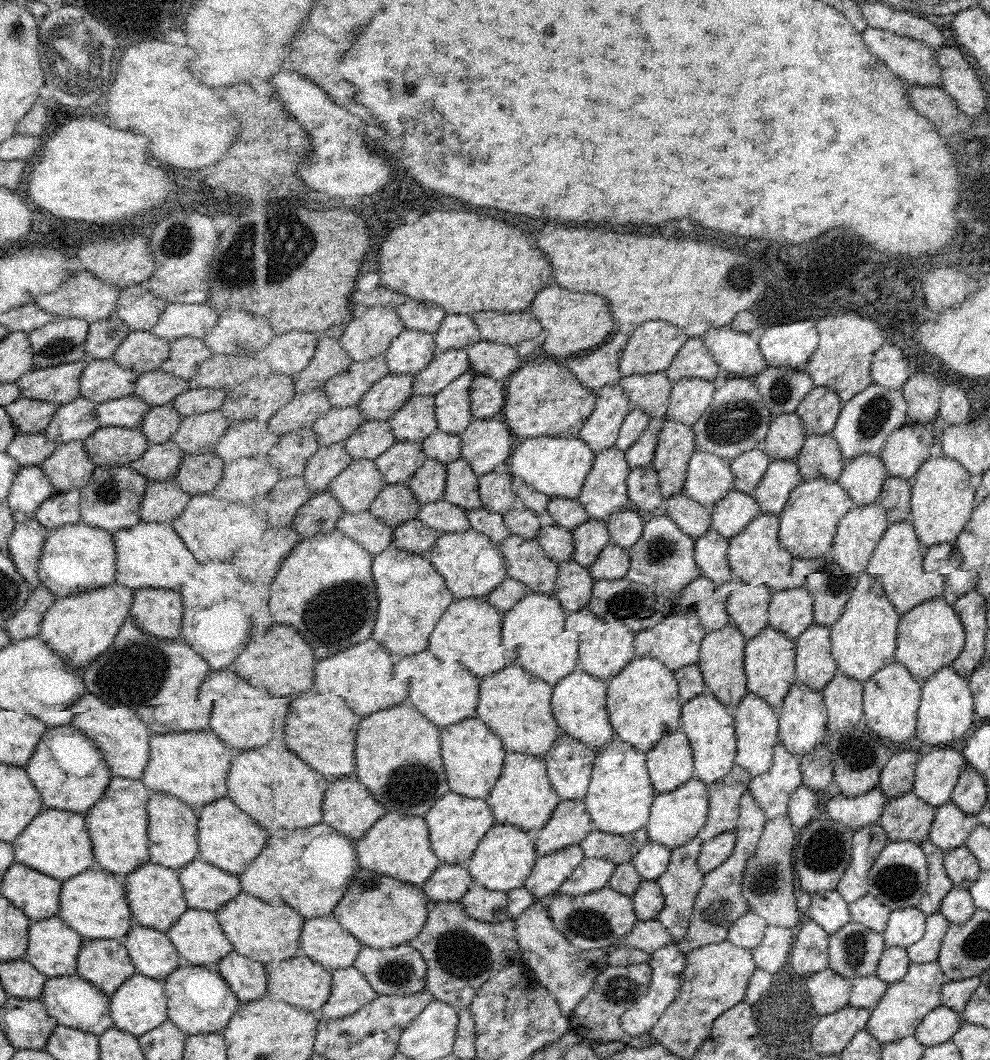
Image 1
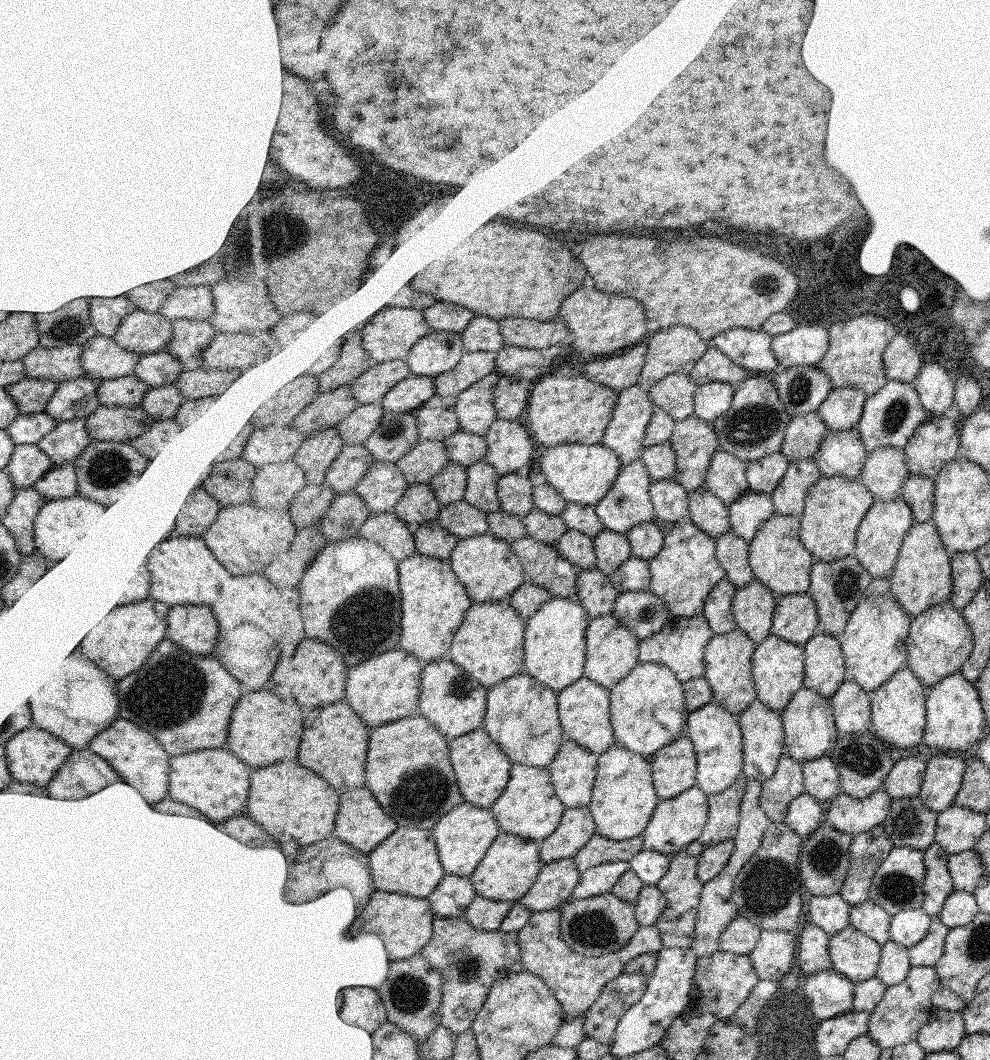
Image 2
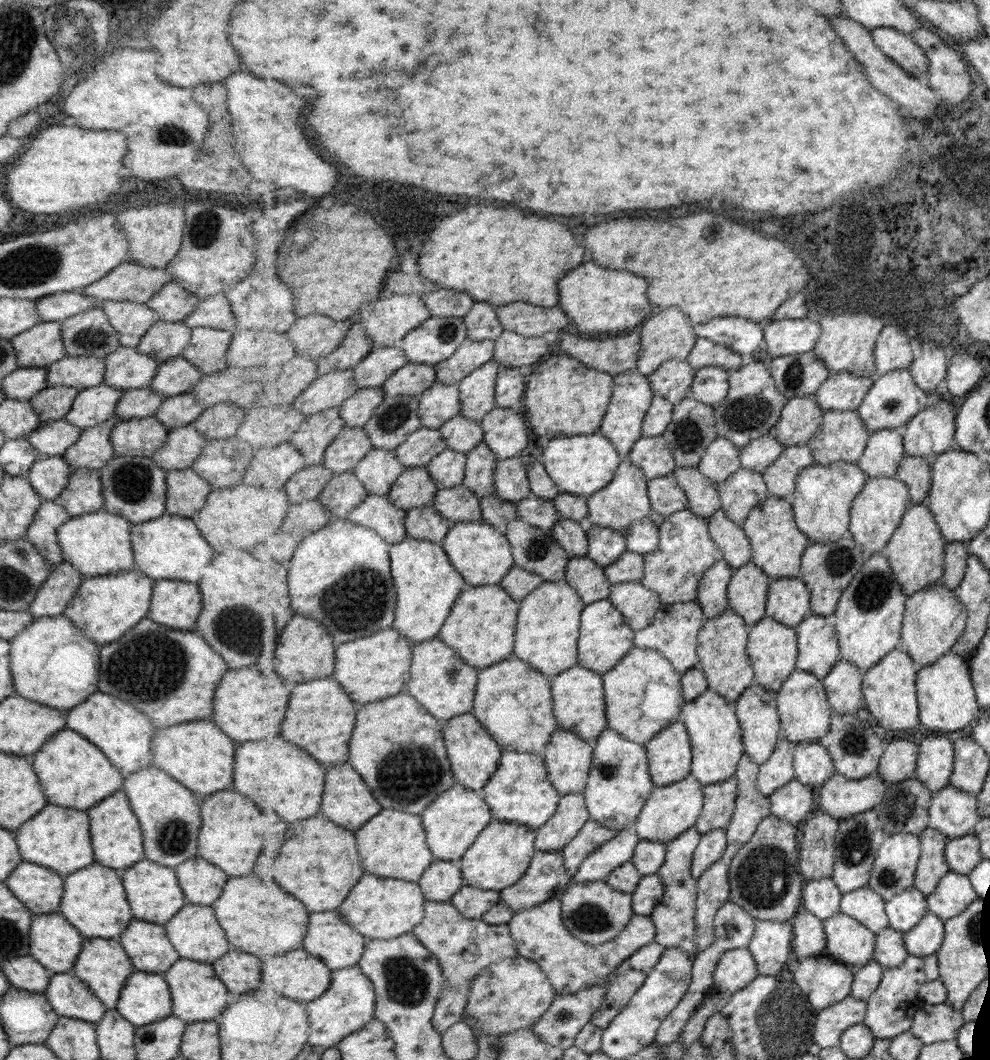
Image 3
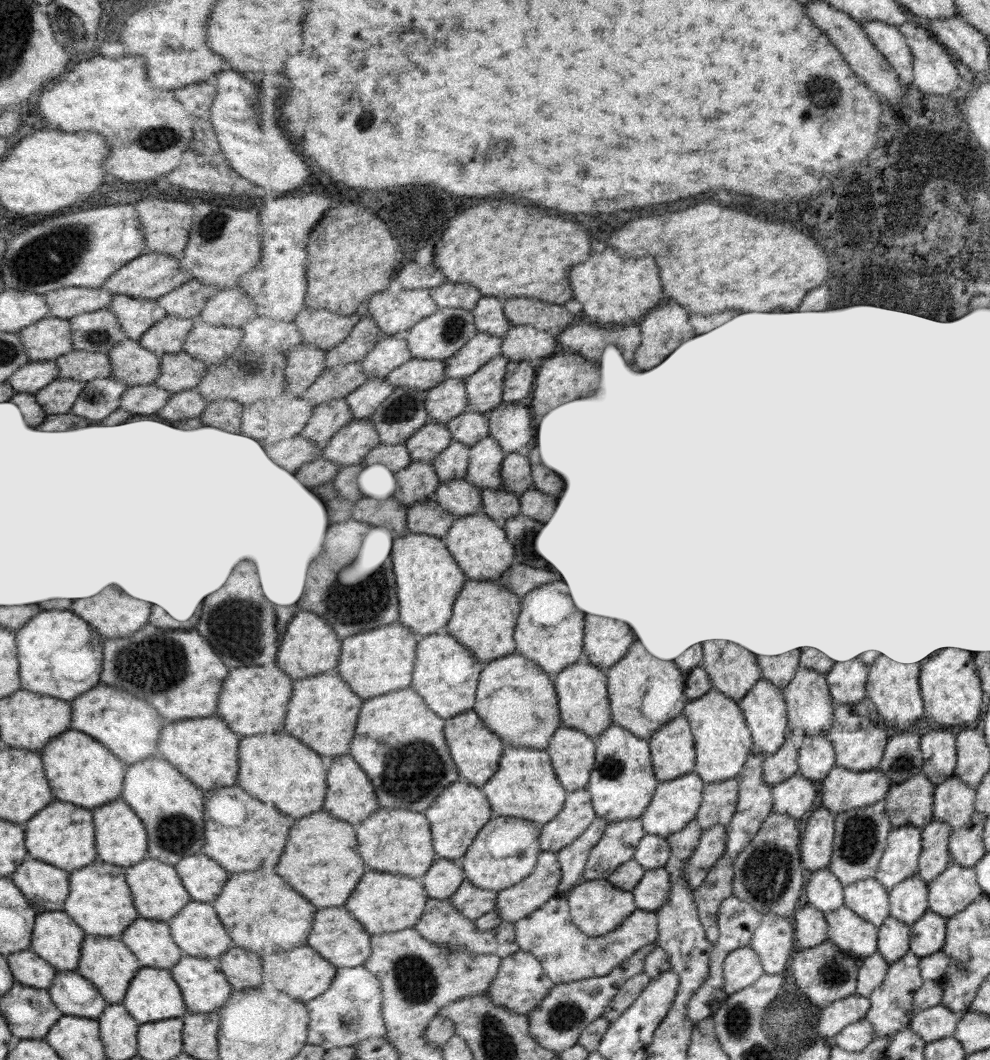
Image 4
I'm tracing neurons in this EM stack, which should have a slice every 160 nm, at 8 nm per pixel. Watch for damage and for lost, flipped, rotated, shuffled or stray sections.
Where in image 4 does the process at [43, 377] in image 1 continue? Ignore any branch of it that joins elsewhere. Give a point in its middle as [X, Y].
[80, 366]

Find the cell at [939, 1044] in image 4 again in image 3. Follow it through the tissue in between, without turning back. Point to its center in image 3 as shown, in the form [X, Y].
[941, 1059]

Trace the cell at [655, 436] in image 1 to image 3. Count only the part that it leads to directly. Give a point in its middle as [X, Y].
[653, 454]

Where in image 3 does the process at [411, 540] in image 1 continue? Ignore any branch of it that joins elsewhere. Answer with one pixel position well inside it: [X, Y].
[427, 523]

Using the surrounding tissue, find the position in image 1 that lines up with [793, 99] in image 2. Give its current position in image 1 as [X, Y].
[775, 90]

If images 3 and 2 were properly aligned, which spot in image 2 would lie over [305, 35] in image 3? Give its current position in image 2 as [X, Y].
[292, 21]

